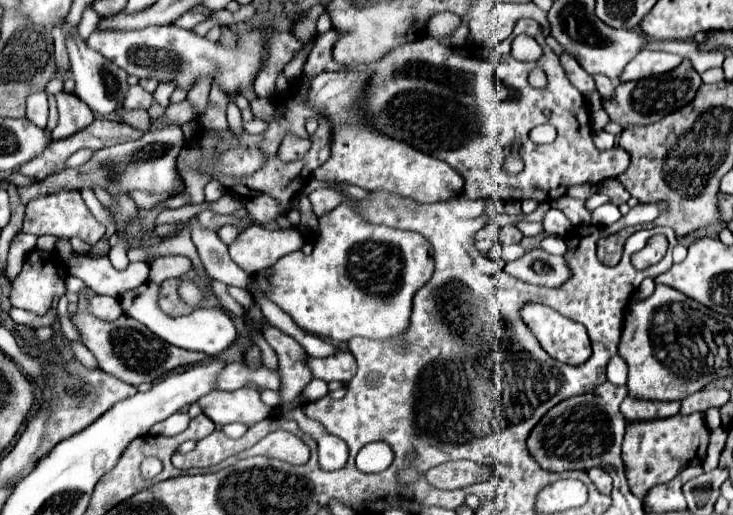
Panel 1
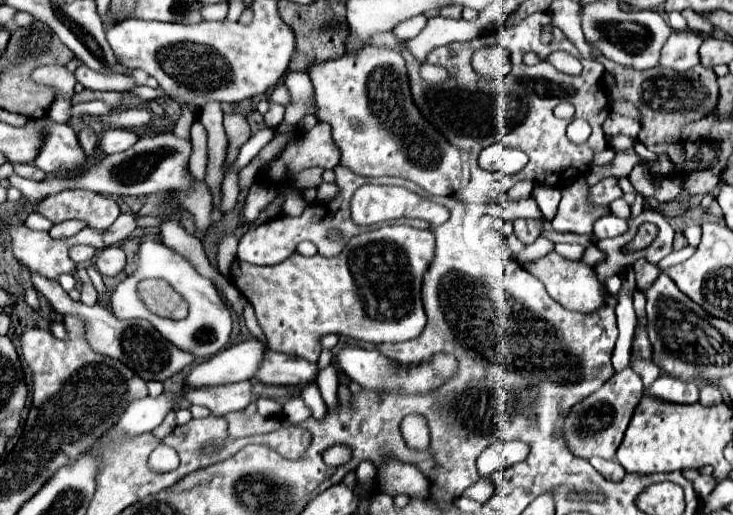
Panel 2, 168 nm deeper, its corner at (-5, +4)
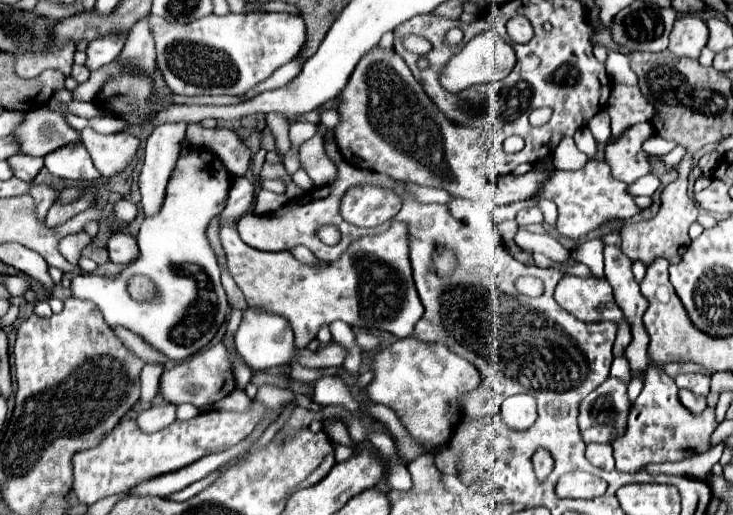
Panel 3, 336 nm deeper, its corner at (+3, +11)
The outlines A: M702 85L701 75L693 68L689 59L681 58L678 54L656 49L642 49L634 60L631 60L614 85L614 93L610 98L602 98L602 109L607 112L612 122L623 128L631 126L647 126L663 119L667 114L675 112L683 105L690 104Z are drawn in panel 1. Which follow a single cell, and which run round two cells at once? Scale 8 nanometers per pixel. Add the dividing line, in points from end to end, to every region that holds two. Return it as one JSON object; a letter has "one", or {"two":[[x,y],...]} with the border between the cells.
{"A":{"two":[[683,58],[676,67],[668,71],[638,79],[617,80]]}}

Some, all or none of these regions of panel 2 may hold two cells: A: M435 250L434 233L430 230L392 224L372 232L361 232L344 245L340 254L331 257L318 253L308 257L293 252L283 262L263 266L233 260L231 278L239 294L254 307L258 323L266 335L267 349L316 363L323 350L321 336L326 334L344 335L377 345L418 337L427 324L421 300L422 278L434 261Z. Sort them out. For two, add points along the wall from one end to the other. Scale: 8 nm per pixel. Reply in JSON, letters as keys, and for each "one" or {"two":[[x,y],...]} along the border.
{"A":"one"}

